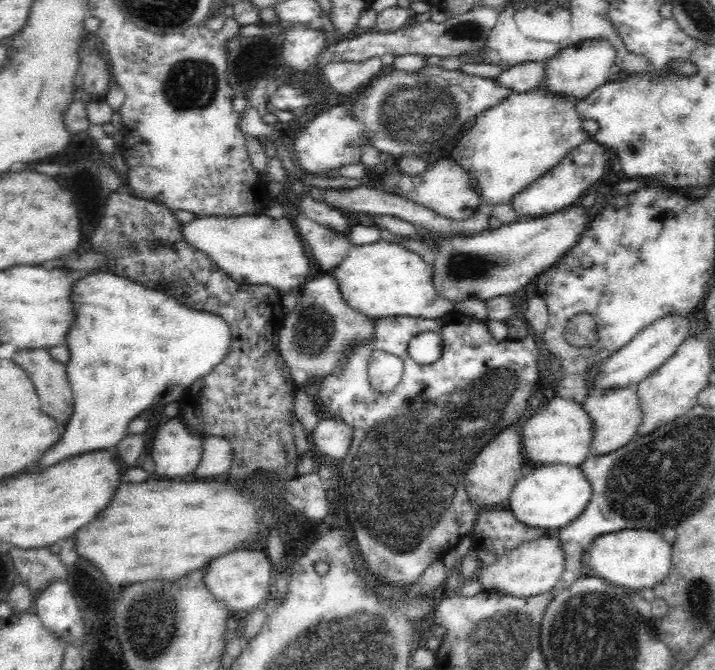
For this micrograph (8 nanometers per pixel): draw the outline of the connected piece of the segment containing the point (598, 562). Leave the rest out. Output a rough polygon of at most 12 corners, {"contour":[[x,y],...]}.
{"contour":[[660,532],[602,534],[587,550],[592,575],[636,592],[672,566]]}

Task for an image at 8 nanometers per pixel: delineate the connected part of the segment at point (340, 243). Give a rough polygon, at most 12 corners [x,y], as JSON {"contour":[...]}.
{"contour":[[300,208],[295,228],[326,272],[354,246],[346,234],[320,226]]}

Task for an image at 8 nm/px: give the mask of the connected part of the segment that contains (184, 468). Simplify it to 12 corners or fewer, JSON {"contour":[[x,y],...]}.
{"contour":[[182,418],[158,426],[146,452],[161,478],[191,478],[203,440]]}

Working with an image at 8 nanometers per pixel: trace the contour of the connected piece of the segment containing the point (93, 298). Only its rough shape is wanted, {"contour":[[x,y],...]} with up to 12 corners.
{"contour":[[107,269],[70,288],[73,410],[26,472],[117,446],[230,352]]}

